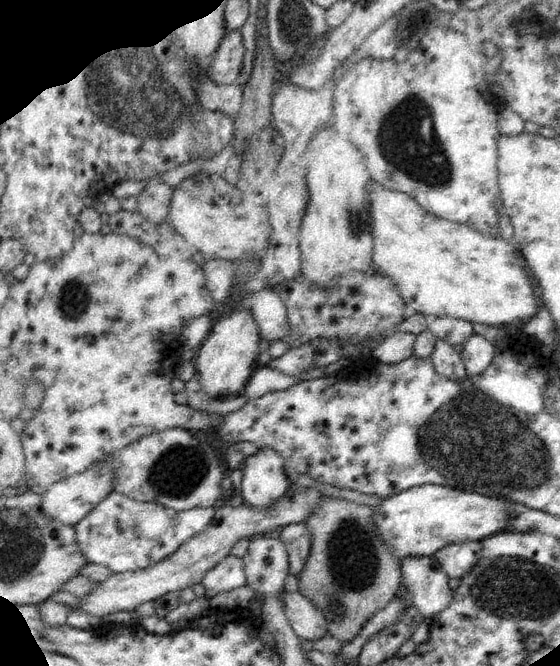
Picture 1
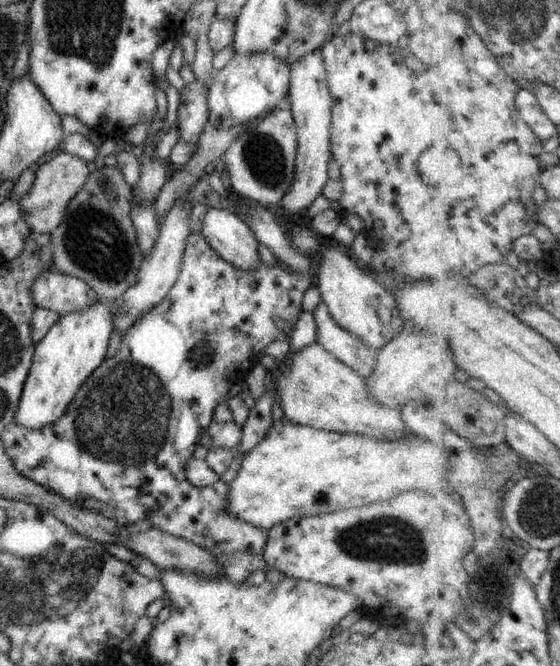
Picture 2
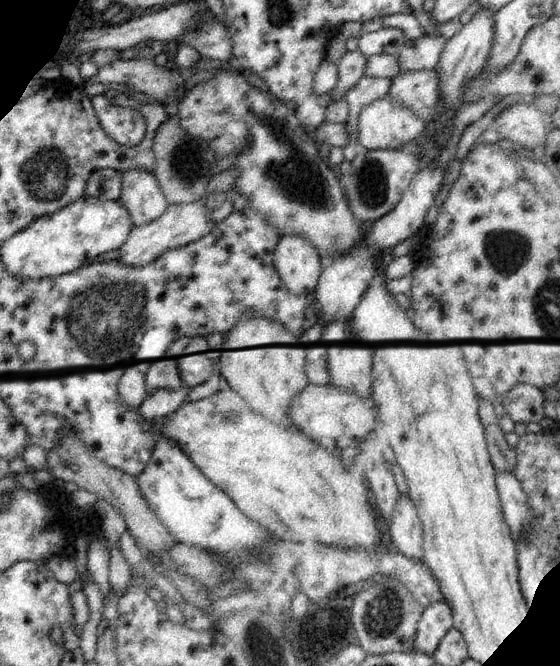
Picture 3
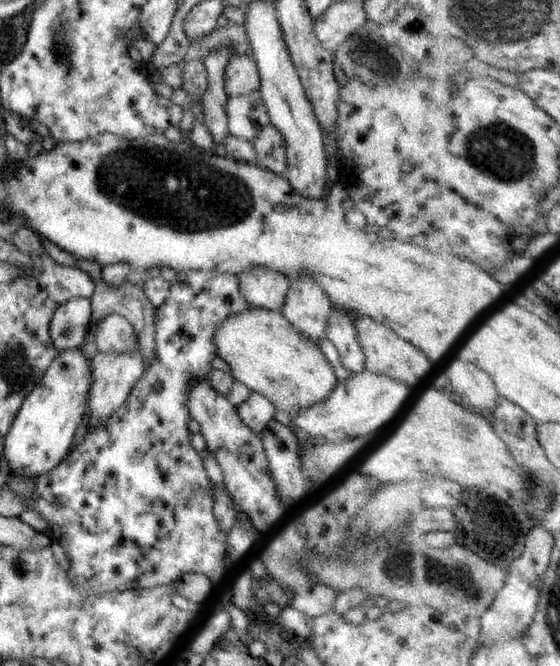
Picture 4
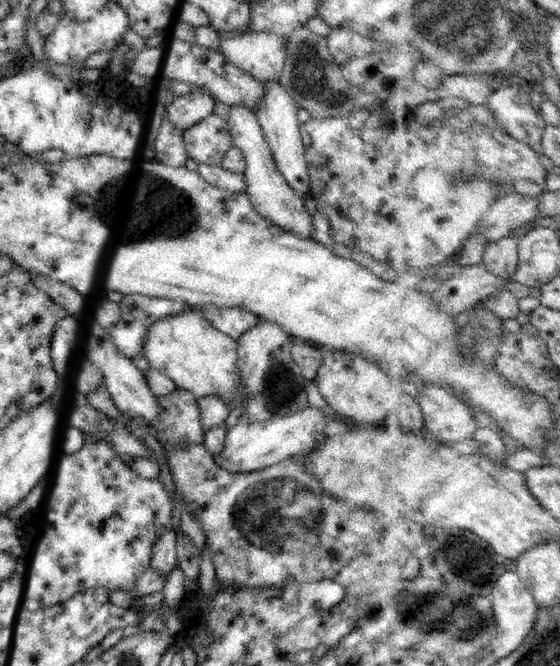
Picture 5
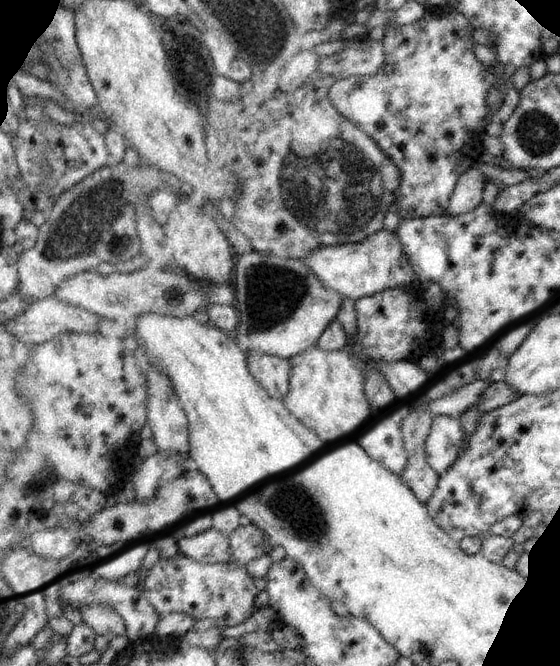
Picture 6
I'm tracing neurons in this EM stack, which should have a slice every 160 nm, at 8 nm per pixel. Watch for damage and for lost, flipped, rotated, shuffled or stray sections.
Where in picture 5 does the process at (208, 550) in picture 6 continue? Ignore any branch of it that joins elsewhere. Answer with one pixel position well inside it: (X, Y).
(186, 109)

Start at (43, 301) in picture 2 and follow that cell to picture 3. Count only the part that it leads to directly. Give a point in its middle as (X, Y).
(140, 196)

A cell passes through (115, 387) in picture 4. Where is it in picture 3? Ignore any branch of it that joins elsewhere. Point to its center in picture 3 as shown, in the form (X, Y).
(180, 224)

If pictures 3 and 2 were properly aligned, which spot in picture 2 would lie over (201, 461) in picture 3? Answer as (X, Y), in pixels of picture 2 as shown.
(305, 495)

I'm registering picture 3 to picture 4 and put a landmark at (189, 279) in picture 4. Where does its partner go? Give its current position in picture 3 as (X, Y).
(239, 234)

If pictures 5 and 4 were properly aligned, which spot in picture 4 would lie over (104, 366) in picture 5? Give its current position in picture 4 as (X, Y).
(163, 354)

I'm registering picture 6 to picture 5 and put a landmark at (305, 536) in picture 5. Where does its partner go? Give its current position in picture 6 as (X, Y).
(319, 156)

